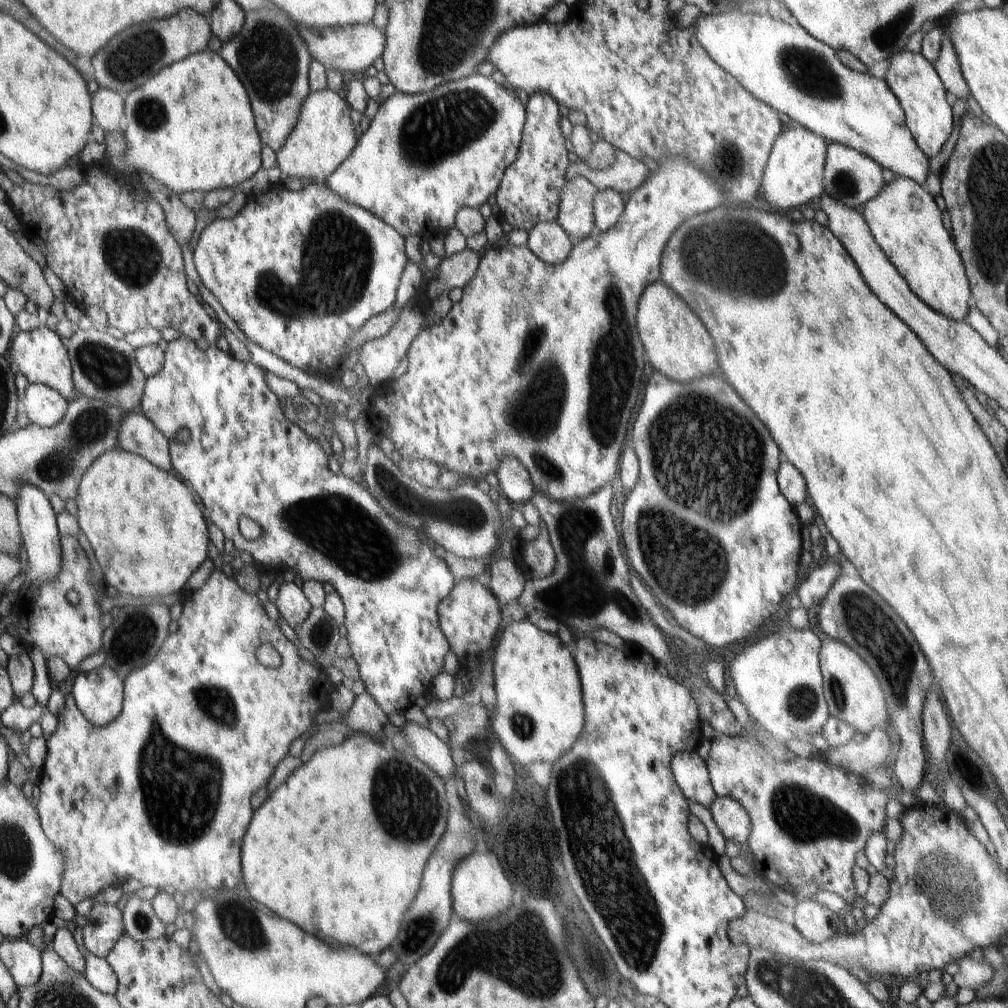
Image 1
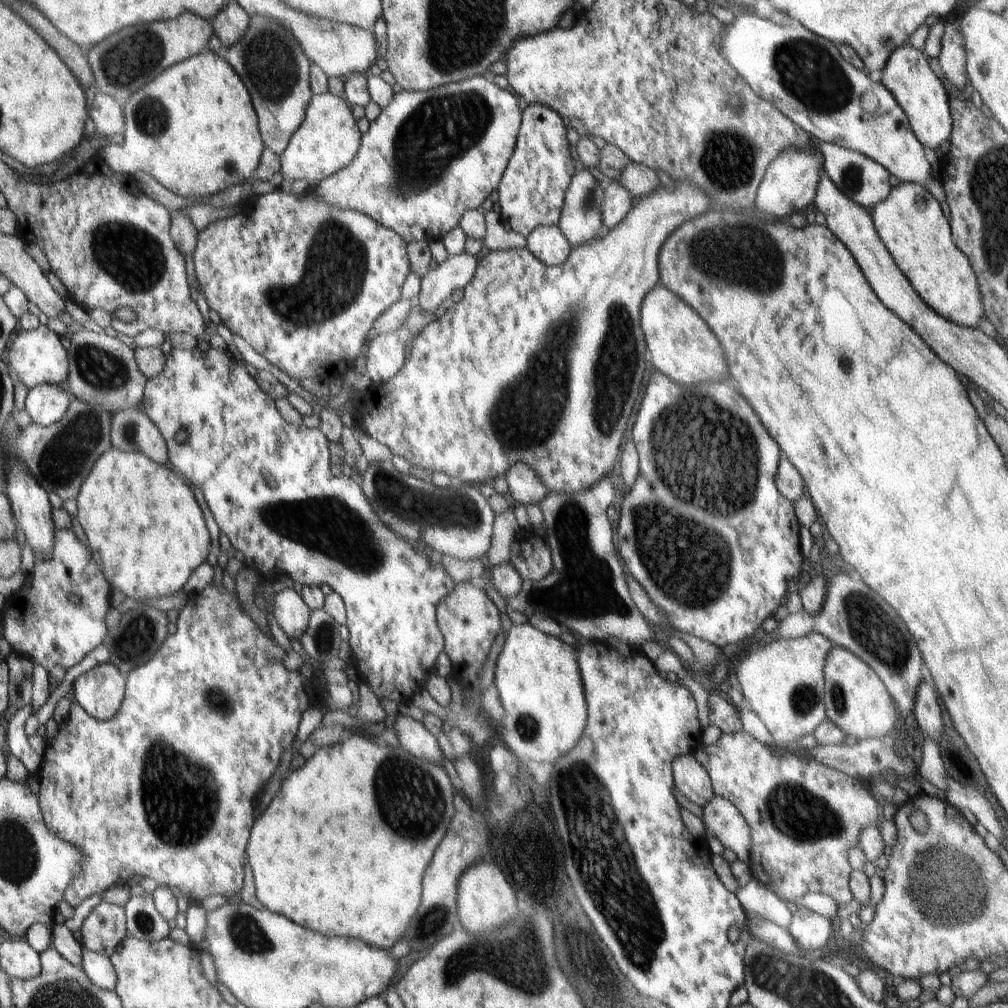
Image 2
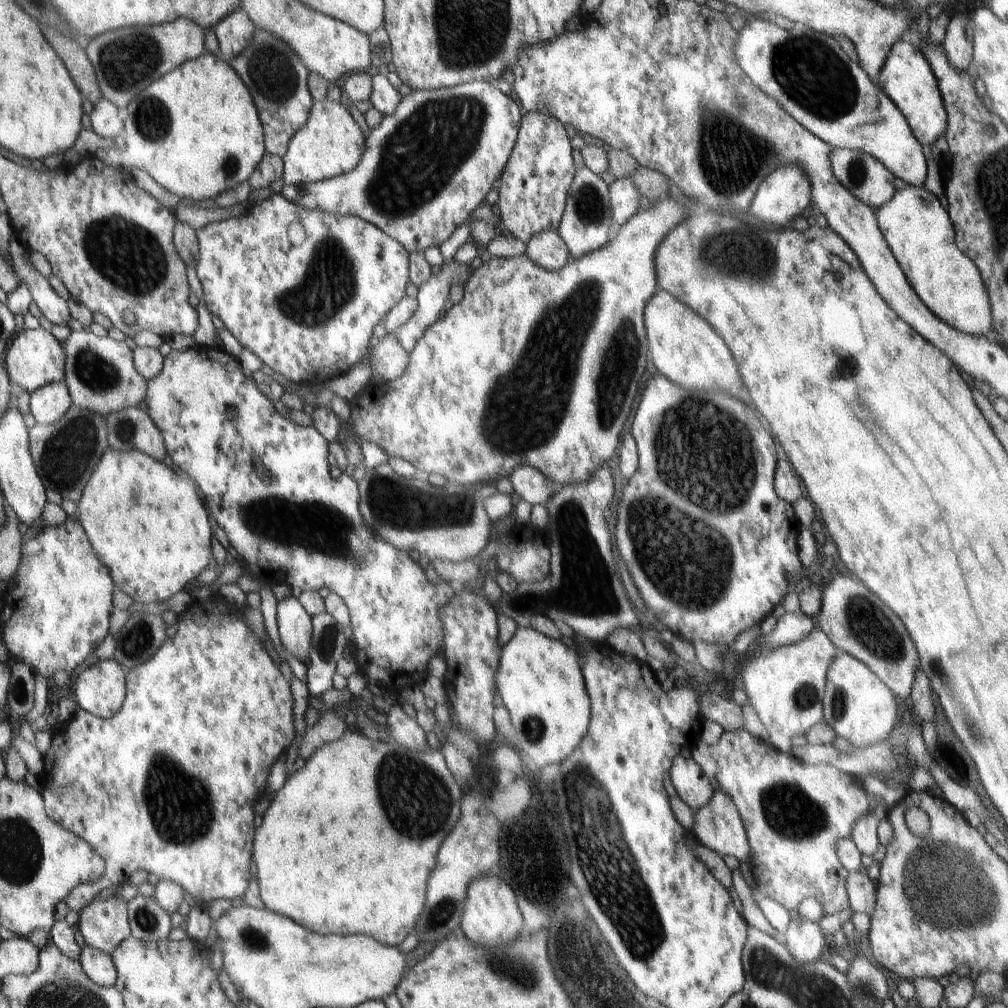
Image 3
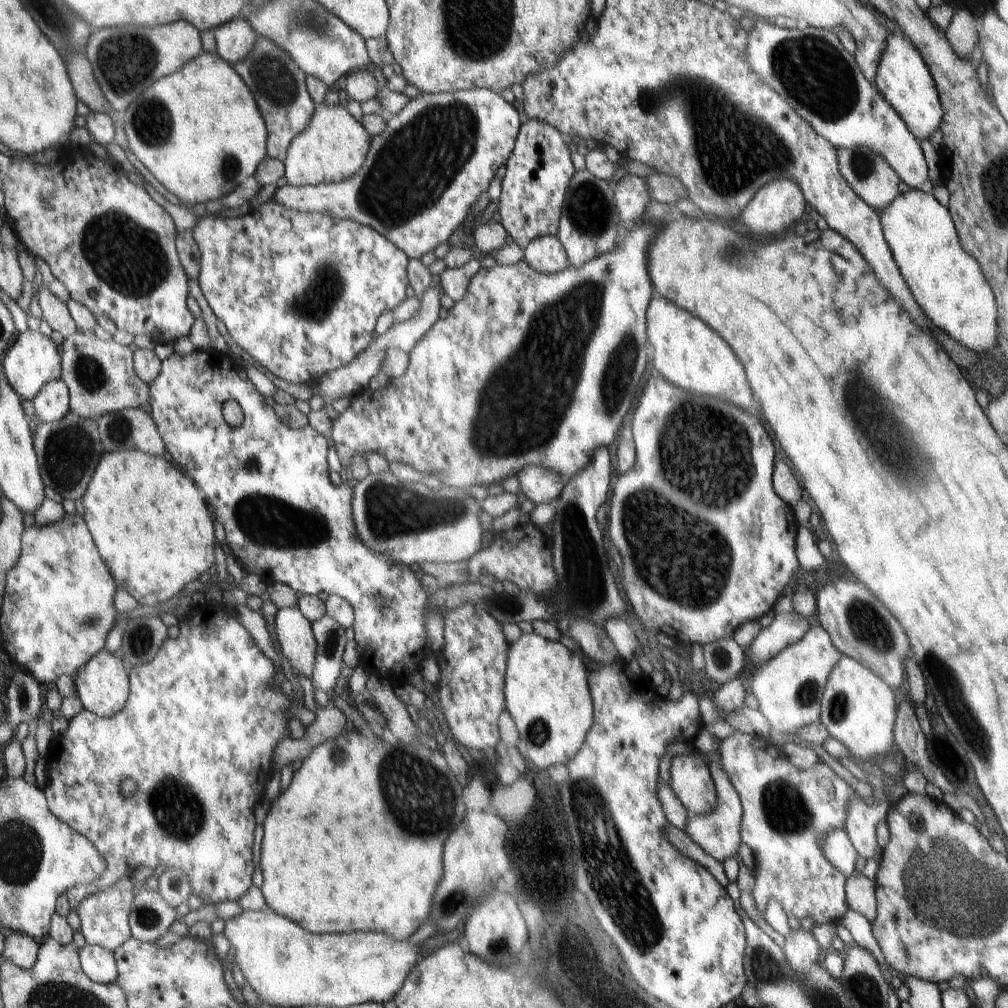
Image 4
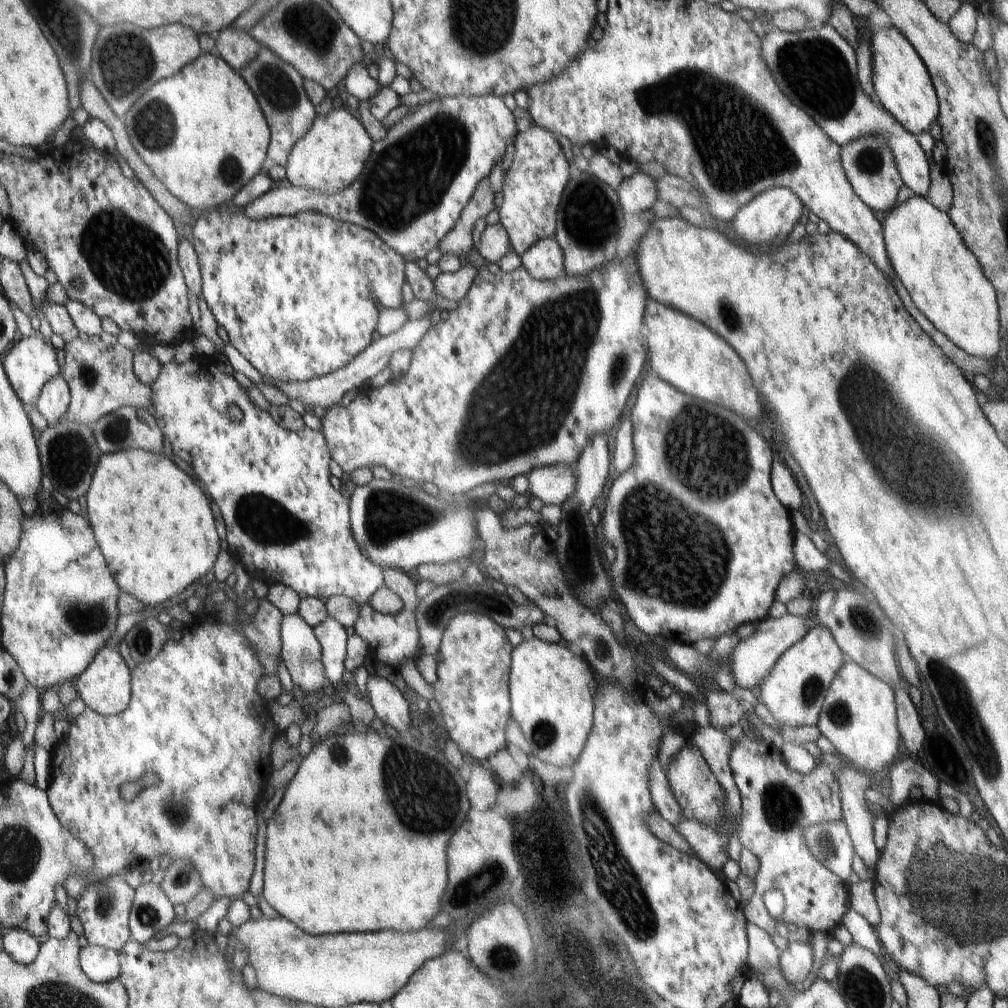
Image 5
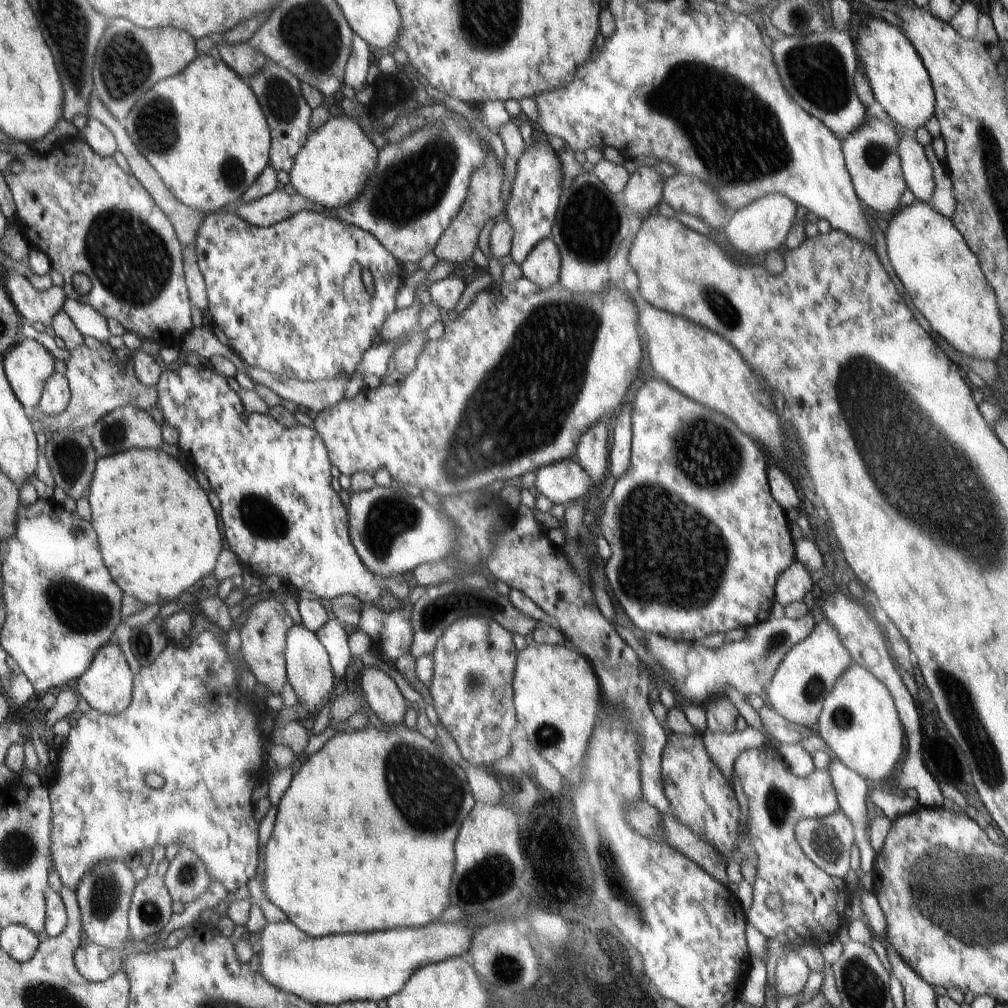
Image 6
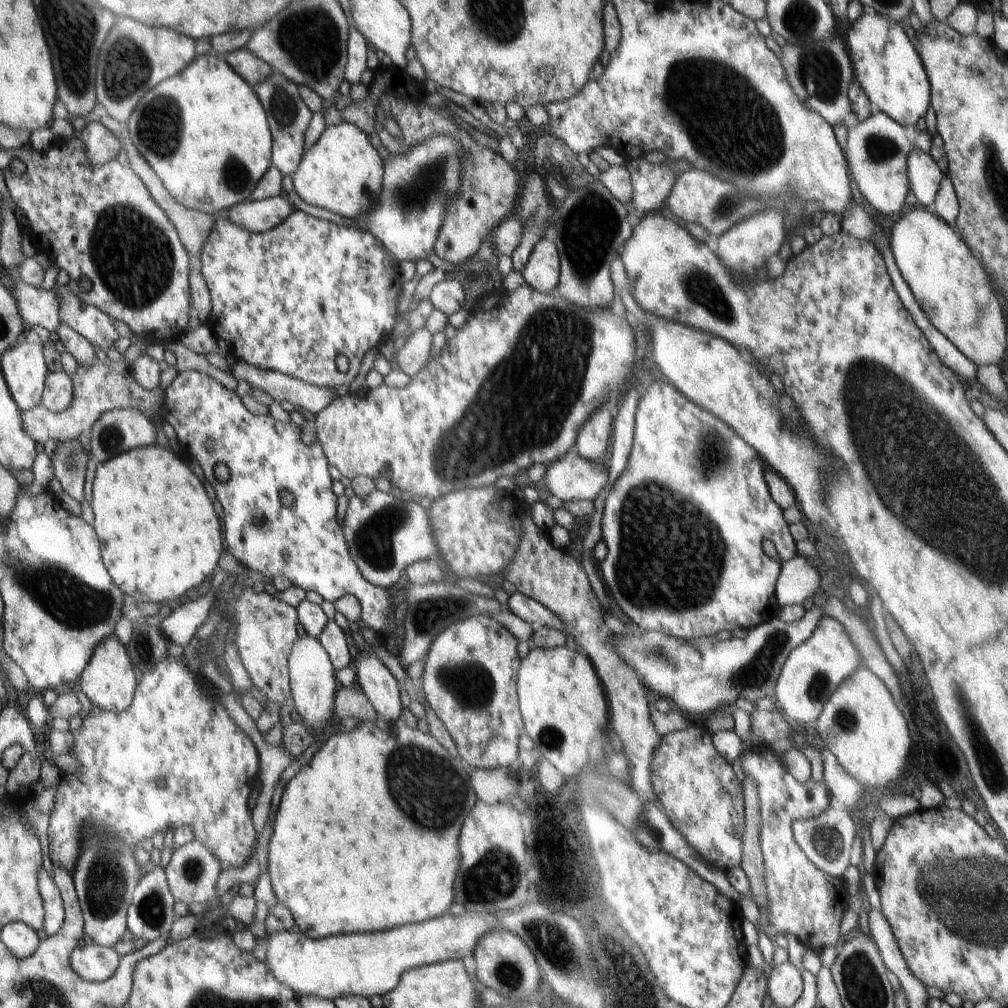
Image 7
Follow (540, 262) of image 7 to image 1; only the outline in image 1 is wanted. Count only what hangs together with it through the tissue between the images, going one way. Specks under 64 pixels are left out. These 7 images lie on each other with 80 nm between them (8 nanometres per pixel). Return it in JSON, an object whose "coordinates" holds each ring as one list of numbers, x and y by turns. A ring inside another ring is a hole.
{"coordinates":[[544,221,536,224,528,233,527,247,540,260,559,265,568,258,574,243,557,221]]}

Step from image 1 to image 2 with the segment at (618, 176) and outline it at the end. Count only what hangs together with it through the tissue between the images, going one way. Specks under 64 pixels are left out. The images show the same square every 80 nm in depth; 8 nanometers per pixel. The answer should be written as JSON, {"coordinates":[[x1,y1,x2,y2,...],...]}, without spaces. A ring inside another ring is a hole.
{"coordinates":[[630,161,618,179,633,195,646,196,660,187,656,171,646,165]]}

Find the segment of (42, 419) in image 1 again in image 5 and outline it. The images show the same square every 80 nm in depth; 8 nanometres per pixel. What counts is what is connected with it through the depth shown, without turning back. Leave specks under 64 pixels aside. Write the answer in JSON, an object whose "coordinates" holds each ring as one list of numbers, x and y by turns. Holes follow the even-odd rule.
{"coordinates":[[56,375,46,384,36,401,35,407,49,424,60,422,71,401,71,392,63,376]]}

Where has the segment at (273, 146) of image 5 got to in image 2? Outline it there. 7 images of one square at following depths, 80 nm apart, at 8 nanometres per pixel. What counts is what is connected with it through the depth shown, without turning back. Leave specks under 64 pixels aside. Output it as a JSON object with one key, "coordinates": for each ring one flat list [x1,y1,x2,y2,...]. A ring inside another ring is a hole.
{"coordinates":[[265,16,250,17,248,30,235,45,227,48,224,60,243,80,244,86,250,93,263,144,280,157,286,150,292,134,304,122,305,112,313,95,309,85,311,62,290,31]]}

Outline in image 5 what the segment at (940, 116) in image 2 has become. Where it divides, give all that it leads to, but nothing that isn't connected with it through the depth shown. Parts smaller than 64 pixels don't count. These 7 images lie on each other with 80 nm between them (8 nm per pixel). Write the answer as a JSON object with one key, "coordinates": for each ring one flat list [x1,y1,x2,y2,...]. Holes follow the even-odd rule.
{"coordinates":[[870,27,869,31,867,40,871,48,876,100,914,136,928,131,930,124,937,120,939,102,926,65,896,27]]}

